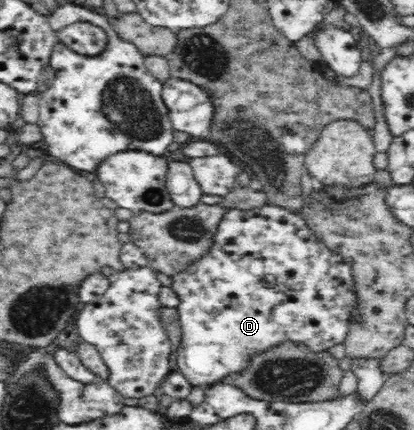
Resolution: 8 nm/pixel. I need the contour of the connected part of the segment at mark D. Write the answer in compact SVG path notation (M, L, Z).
M266 205L254 210L234 210L226 214L225 221L216 236L216 245L204 259L196 261L184 272L172 278L171 287L180 297L181 303L177 306L181 317L181 325L184 326L185 340L178 354L179 372L182 373L194 386L204 382L215 382L224 378L226 374L238 371L247 362L247 355L252 351L264 351L283 339L290 339L308 346L314 352L328 351L336 344L343 344L347 334L347 316L350 315L351 294L350 294L350 267L344 263L342 257L338 256L309 229L309 224L303 219L288 210L278 208L274 205Z

